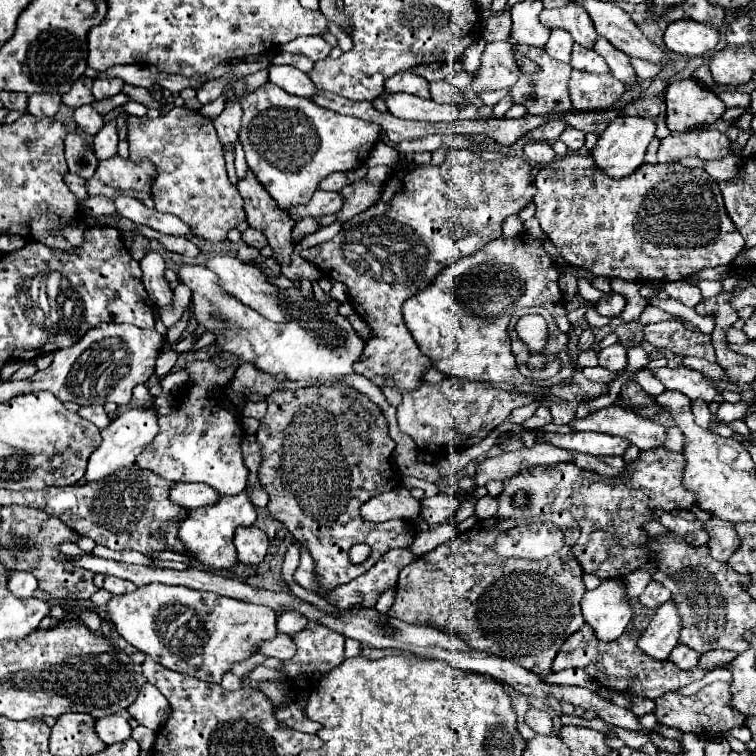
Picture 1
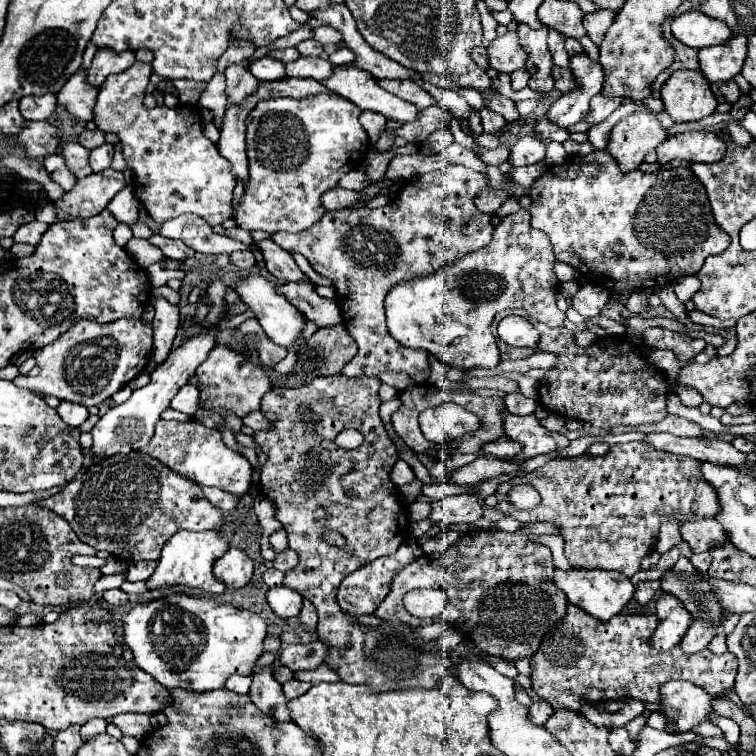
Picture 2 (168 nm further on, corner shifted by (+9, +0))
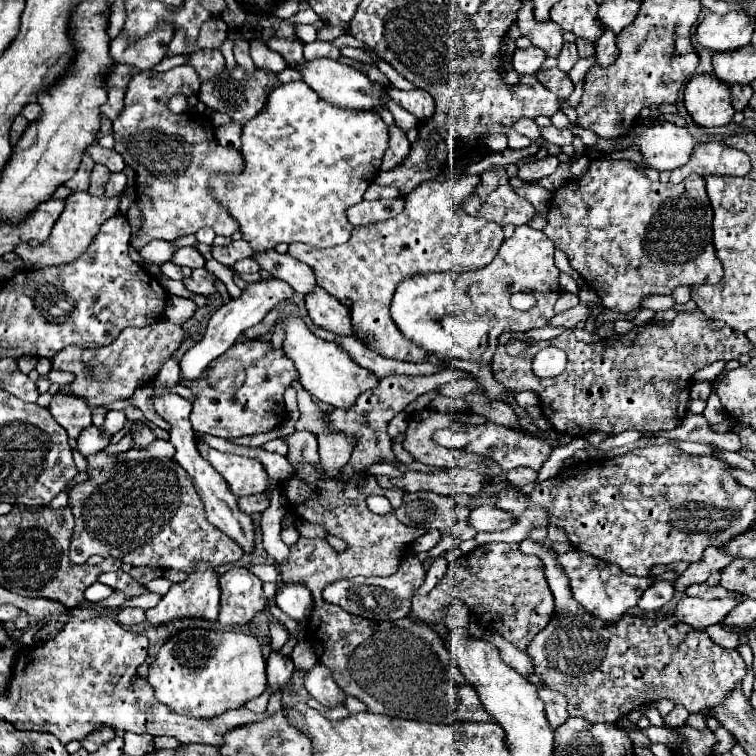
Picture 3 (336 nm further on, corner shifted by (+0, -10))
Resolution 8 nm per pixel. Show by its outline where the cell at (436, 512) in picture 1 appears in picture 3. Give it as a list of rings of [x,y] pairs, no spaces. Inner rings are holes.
[[[483,504],[471,510],[469,526],[477,532],[497,532],[513,526],[513,518],[509,518],[509,514],[503,510],[497,510],[493,504]]]

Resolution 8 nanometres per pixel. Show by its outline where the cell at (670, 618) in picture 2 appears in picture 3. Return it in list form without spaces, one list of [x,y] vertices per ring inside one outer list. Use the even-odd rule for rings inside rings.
[[[741,596],[719,600],[681,598],[675,608],[675,618],[683,624],[689,624],[693,630],[705,630],[723,622],[723,618],[737,606],[737,602],[741,602]]]

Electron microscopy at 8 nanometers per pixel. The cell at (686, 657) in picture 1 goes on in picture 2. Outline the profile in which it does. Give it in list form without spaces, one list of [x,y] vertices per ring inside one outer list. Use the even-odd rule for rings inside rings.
[[[694,620],[678,646],[686,654],[694,654],[694,652],[704,650],[716,634],[718,634],[718,628],[712,628],[712,624],[708,624],[708,620]]]

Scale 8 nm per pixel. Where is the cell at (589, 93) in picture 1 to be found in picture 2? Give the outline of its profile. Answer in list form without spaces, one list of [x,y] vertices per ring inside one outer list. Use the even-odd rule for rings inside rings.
[[[554,66],[552,68],[552,78],[556,80],[556,90],[560,90],[562,94],[572,92],[576,88],[576,82],[574,82],[574,76],[572,76],[572,70],[570,68]]]

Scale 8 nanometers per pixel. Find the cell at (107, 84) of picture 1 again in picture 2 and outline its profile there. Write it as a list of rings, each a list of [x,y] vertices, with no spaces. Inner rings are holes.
[[[102,48],[96,52],[96,56],[92,60],[92,66],[88,70],[88,80],[94,86],[102,86],[106,76],[124,72],[134,62],[136,62],[134,52],[108,52],[108,48]]]

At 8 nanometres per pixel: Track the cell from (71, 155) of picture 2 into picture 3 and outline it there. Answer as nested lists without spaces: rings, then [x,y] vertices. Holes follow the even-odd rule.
[[[95,164],[93,170],[91,170],[91,186],[89,186],[89,194],[93,196],[101,196],[103,190],[105,190],[105,182],[109,178],[109,170],[107,166],[101,166],[101,164]]]

